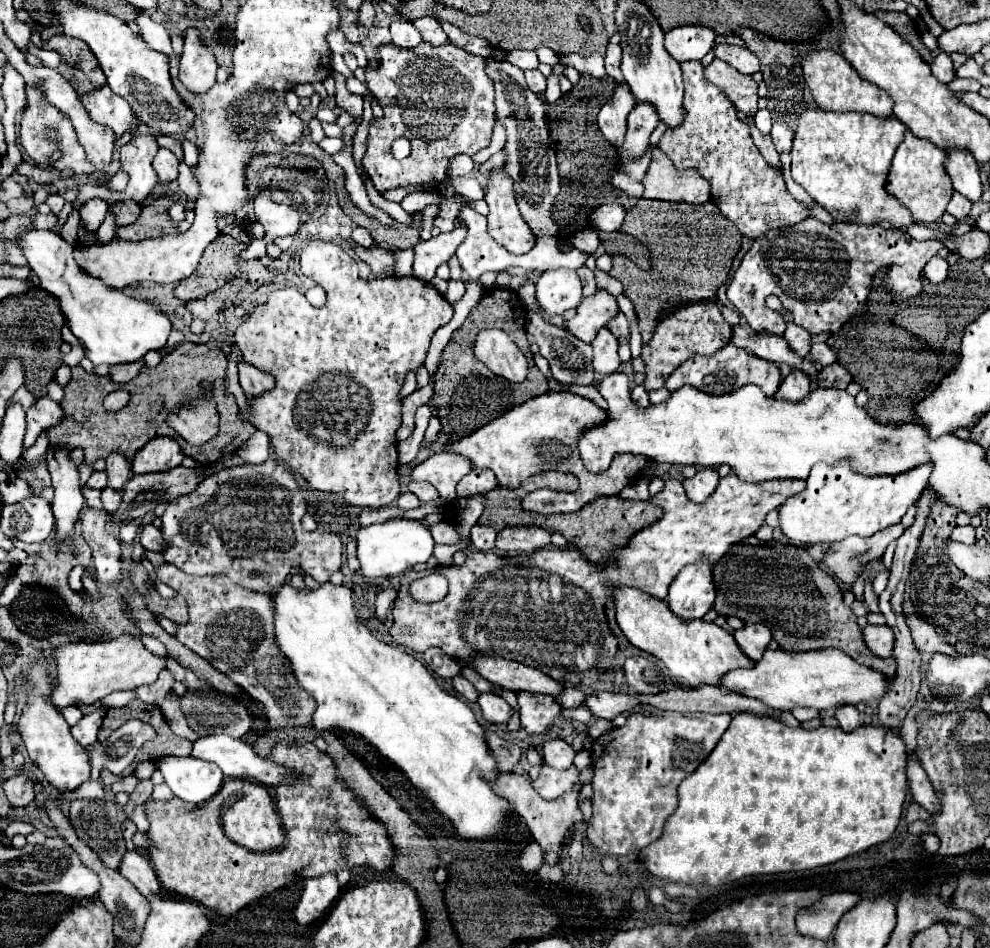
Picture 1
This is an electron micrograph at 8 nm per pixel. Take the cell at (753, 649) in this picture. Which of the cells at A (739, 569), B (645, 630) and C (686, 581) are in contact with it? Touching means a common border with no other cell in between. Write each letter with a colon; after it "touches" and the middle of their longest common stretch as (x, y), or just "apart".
A: touches (764, 625)
B: touches (742, 650)
C: apart

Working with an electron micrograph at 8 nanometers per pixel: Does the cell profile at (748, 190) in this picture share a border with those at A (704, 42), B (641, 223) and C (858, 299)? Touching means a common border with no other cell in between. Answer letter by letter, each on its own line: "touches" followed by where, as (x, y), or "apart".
A: touches (690, 60)
B: touches (727, 217)
C: touches (781, 227)

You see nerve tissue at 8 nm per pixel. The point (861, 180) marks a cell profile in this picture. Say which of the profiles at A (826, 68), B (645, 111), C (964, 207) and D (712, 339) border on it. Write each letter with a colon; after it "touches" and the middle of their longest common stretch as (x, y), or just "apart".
A: touches (855, 111)
B: apart
C: apart
D: apart

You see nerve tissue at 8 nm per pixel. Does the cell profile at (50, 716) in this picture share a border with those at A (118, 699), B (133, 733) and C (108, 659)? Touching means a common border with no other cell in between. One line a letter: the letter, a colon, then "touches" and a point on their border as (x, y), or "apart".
A: apart
B: touches (88, 761)
C: touches (51, 697)

